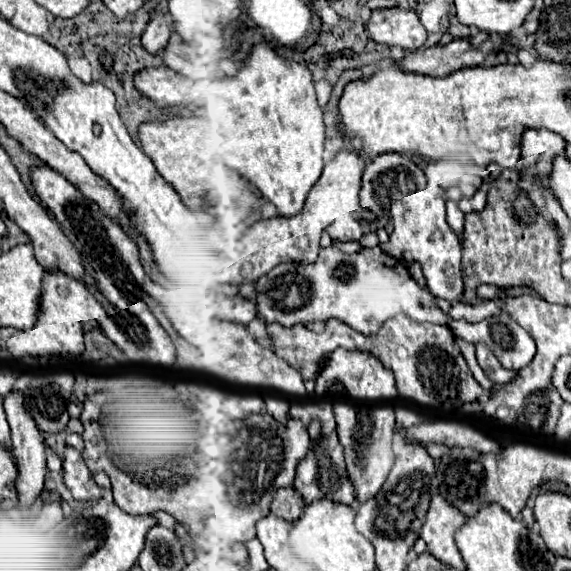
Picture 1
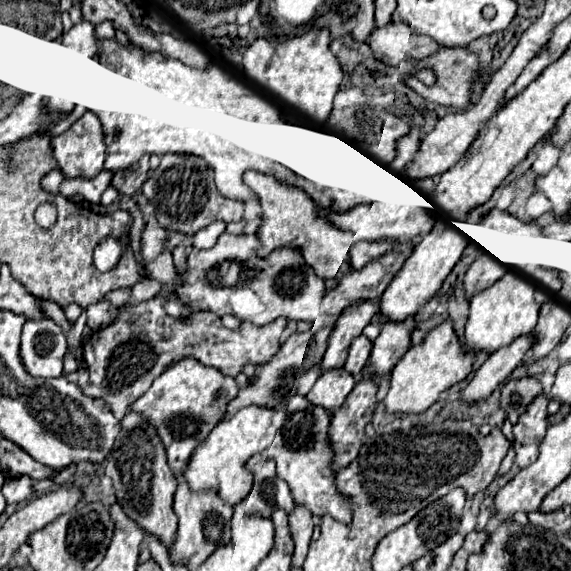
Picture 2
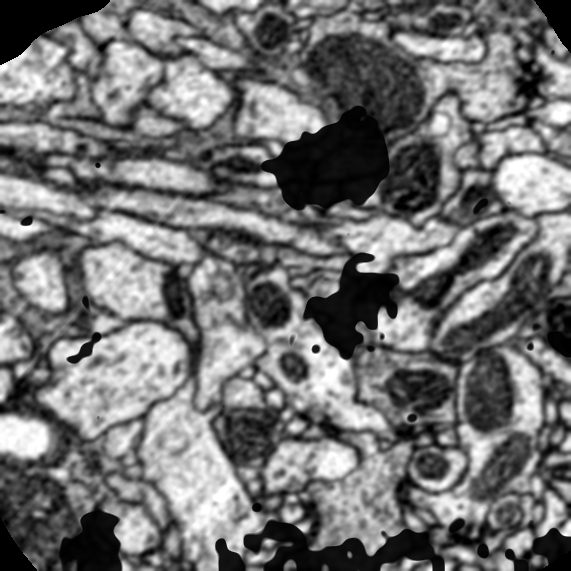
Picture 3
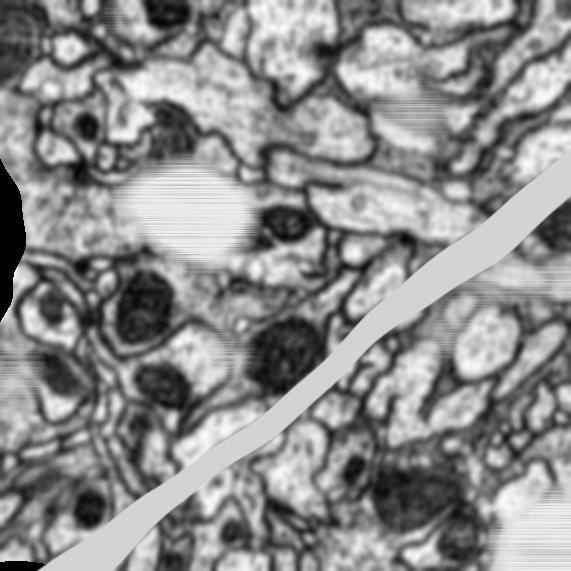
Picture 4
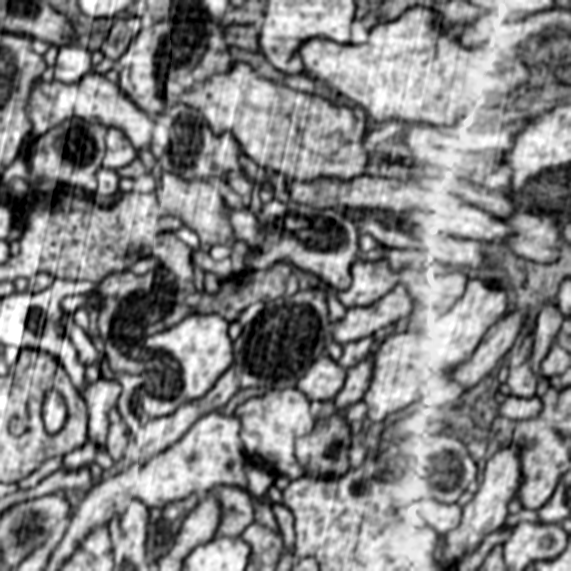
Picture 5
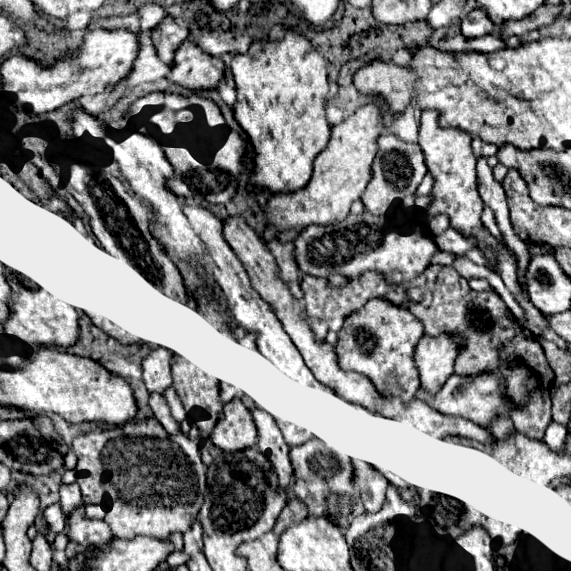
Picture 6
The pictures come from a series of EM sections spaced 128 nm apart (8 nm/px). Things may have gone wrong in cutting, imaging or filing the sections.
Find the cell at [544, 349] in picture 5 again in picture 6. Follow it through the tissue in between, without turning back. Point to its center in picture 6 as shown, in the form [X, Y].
[89, 534]

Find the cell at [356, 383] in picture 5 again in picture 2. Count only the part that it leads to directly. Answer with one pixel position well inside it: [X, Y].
[394, 341]

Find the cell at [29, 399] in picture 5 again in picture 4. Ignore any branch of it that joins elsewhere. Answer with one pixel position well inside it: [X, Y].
[15, 422]

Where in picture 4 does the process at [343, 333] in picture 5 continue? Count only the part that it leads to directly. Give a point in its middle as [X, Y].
[386, 280]

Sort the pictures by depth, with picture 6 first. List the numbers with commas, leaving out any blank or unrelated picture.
6, 1, 3, 2, 4, 5

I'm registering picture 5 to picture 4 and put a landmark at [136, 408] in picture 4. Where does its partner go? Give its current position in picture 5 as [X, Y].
[132, 435]

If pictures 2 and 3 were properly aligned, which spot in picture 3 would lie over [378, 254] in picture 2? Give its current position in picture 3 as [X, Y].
[223, 231]

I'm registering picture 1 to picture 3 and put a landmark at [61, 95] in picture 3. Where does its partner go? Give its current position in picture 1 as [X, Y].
[9, 220]

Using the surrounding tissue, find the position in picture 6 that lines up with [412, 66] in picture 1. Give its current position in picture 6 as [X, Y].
[420, 39]

